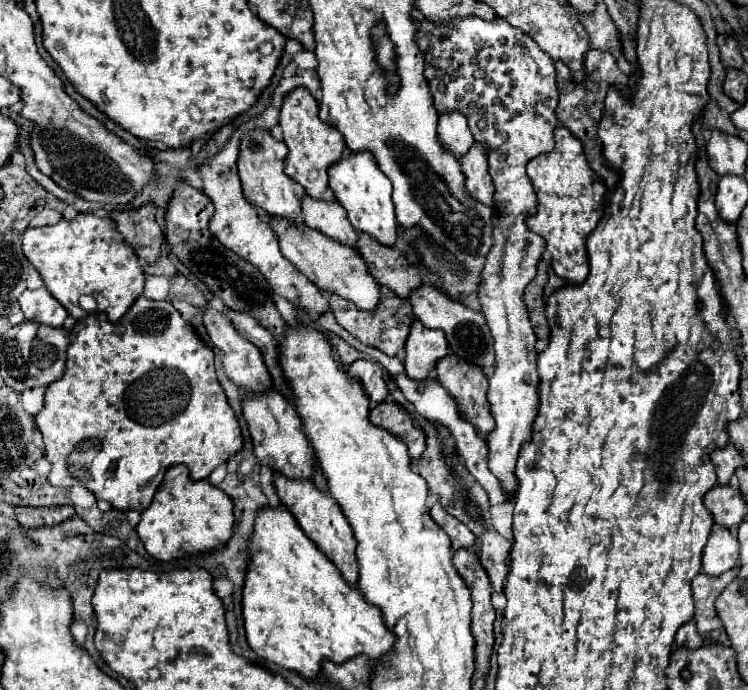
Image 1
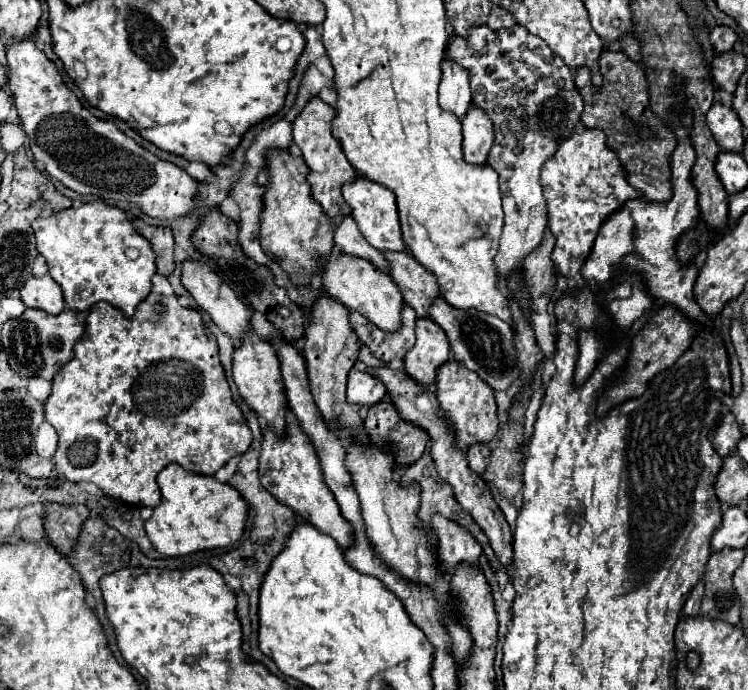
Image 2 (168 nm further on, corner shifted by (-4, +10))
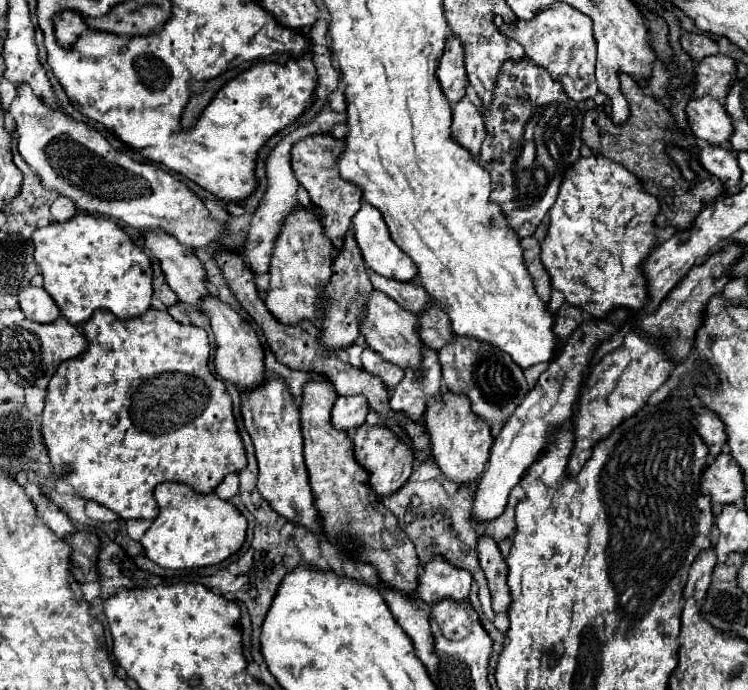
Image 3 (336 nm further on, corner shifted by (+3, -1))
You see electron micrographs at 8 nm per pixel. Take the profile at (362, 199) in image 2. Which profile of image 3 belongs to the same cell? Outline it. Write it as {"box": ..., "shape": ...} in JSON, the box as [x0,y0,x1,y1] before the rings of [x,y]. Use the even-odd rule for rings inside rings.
{"box":[352,203,416,281],"shape":[[[362,203],[360,211],[352,217],[352,227],[354,227],[354,237],[356,237],[356,243],[360,247],[360,253],[362,253],[364,261],[366,261],[366,265],[370,269],[374,269],[382,277],[396,279],[396,281],[410,281],[410,279],[416,277],[416,265],[392,241],[390,231],[388,231],[388,227],[386,227],[380,211],[376,211],[376,207],[372,207],[368,203]]]}

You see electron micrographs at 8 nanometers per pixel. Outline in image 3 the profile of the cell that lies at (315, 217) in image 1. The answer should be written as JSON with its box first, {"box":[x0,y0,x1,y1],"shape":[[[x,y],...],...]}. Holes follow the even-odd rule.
{"box":[368,271,432,313],"shape":[[[368,271],[368,277],[370,277],[370,283],[372,283],[374,289],[378,289],[384,295],[392,297],[406,311],[420,313],[432,301],[422,285],[394,281],[394,279],[390,281],[390,279],[384,279],[382,275],[376,275],[376,271]]]}

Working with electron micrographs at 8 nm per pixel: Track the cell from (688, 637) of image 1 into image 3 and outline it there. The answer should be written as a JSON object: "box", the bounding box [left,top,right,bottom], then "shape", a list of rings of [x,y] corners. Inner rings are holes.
{"box":[684,549,716,603],"shape":[[[714,549],[702,551],[696,561],[690,567],[690,575],[688,575],[688,583],[684,587],[684,599],[696,599],[696,603],[700,603],[710,587],[710,575],[712,569],[716,565],[716,555]]]}

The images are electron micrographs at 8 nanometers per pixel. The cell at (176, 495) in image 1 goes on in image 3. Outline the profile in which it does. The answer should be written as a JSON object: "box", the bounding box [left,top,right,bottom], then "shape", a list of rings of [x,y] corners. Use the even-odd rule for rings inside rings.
{"box":[142,481,246,569],"shape":[[[164,481],[156,485],[154,497],[160,513],[142,537],[144,553],[150,561],[164,569],[188,569],[216,565],[234,555],[246,541],[246,517],[230,503],[214,493],[196,493],[192,487]]]}

